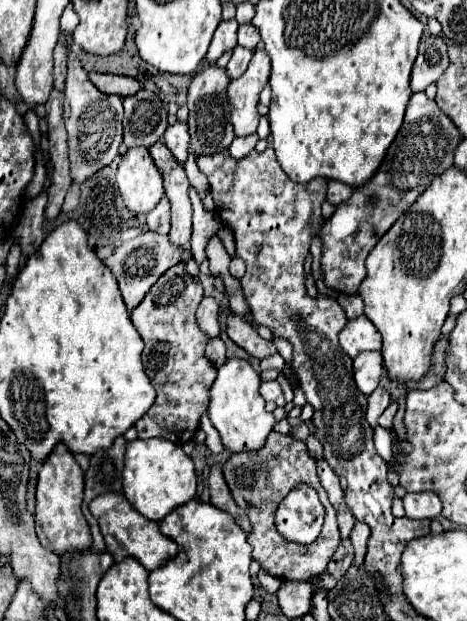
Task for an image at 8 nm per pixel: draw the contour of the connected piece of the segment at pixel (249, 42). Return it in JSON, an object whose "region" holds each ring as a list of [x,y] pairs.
{"region":[[[243,24],[239,26],[239,46],[243,48],[249,48],[249,50],[255,50],[257,44],[259,44],[259,30],[255,30],[253,24]]]}

